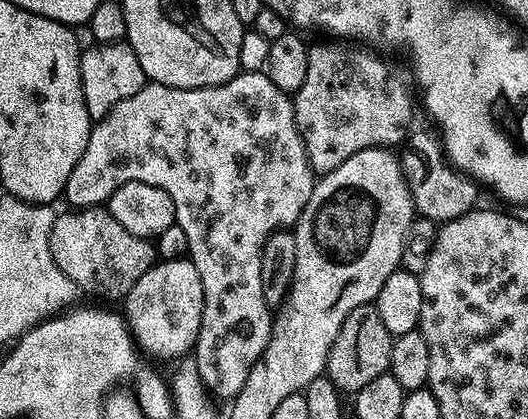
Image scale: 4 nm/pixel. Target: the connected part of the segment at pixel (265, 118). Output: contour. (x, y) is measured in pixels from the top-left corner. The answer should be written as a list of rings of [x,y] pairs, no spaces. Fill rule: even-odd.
[[[242,71],[226,83],[215,87],[201,87],[200,89],[176,89],[168,85],[147,82],[140,89],[140,93],[132,93],[132,97],[124,97],[117,105],[107,113],[104,118],[97,120],[90,128],[88,145],[84,149],[84,157],[76,161],[76,169],[72,169],[72,177],[68,177],[68,185],[64,192],[69,206],[74,209],[93,207],[105,204],[120,189],[120,185],[129,183],[147,183],[156,185],[168,193],[174,202],[174,217],[184,229],[190,246],[188,258],[196,265],[196,273],[200,273],[200,285],[204,289],[204,313],[202,314],[202,328],[198,334],[196,344],[196,362],[198,372],[202,375],[207,388],[215,394],[220,393],[233,397],[238,390],[248,381],[248,373],[252,365],[264,353],[264,349],[270,340],[270,325],[272,322],[272,309],[264,301],[264,285],[260,277],[260,265],[262,264],[262,246],[266,243],[266,236],[283,225],[293,225],[298,222],[298,212],[308,205],[308,197],[312,197],[312,189],[316,182],[316,176],[310,162],[306,157],[306,150],[298,132],[296,117],[294,116],[294,101],[287,92],[276,89],[272,81],[262,71]]]

